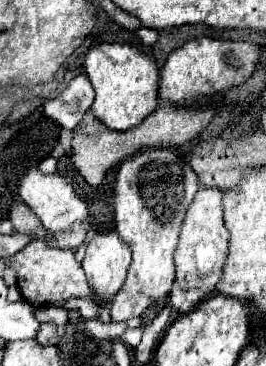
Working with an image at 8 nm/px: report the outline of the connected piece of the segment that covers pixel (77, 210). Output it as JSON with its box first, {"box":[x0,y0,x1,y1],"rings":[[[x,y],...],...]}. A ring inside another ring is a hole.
{"box":[18,168,88,234],"rings":[[[32,168],[32,170],[28,170],[22,176],[18,192],[20,192],[22,200],[32,208],[32,212],[40,218],[40,222],[44,224],[44,228],[48,232],[52,232],[52,234],[66,232],[66,230],[70,230],[70,226],[74,222],[82,222],[88,216],[84,200],[74,192],[74,188],[60,174],[44,176],[42,172],[38,172],[38,168]]]}

